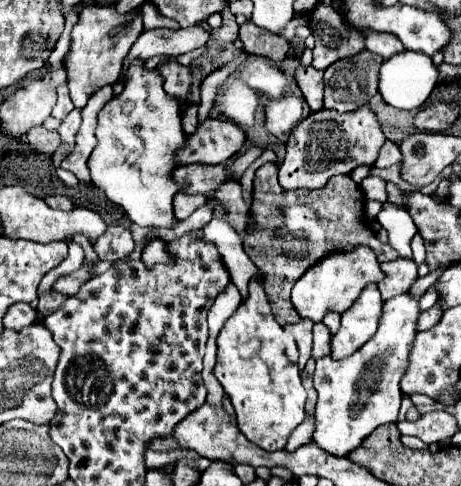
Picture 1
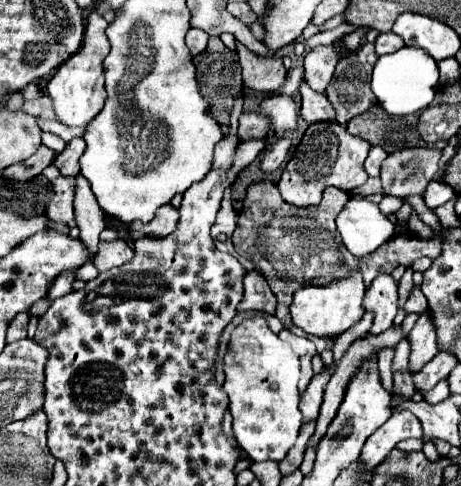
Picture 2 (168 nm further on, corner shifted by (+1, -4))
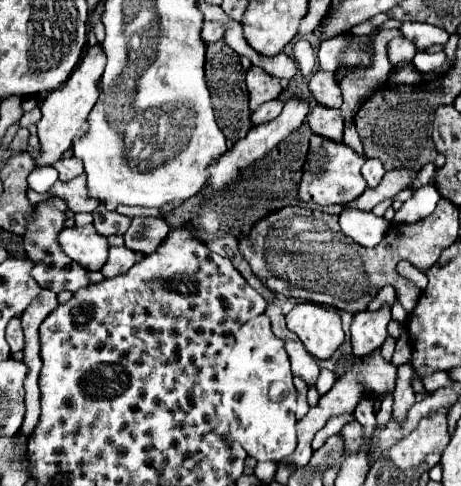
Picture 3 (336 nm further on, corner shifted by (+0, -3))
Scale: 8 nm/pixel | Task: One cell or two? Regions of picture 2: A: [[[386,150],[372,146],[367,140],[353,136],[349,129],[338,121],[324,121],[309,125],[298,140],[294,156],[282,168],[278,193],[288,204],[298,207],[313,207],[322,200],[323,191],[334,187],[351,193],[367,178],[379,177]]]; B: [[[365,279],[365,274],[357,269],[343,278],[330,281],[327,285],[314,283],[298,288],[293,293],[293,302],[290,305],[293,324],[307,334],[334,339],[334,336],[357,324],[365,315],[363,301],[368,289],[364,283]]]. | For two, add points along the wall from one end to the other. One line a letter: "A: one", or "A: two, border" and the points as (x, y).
A: two, border (372, 146), (364, 159), (364, 169), (369, 176)
B: one

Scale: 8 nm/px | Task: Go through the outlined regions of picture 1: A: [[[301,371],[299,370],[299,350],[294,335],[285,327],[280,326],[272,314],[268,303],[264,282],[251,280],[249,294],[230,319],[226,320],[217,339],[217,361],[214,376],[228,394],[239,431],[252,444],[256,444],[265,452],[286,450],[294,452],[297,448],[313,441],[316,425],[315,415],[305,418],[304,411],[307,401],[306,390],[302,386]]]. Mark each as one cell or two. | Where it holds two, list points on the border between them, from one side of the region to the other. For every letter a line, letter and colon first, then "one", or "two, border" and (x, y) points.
A: two, border (305, 419), (293, 430), (283, 447), (284, 449)

